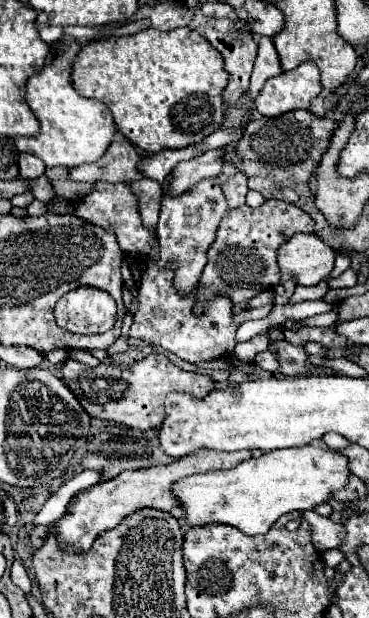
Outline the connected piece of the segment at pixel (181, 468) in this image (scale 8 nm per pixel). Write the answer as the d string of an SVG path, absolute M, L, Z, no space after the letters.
M200 449L192 455L186 455L182 459L176 459L170 465L158 465L158 467L148 467L148 469L136 469L136 471L122 471L118 477L110 481L102 481L86 491L80 491L72 497L72 505L68 513L56 521L54 525L38 525L30 531L30 543L28 551L34 553L38 551L44 543L46 537L54 531L54 537L58 541L60 549L72 547L72 551L86 553L90 545L108 529L114 529L124 517L138 509L160 509L160 511L170 511L170 507L176 507L178 501L170 493L170 485L182 477L196 475L196 473L208 473L212 469L232 469L244 459L250 459L250 451L234 451L234 453L224 453L224 451L210 451L210 449Z

